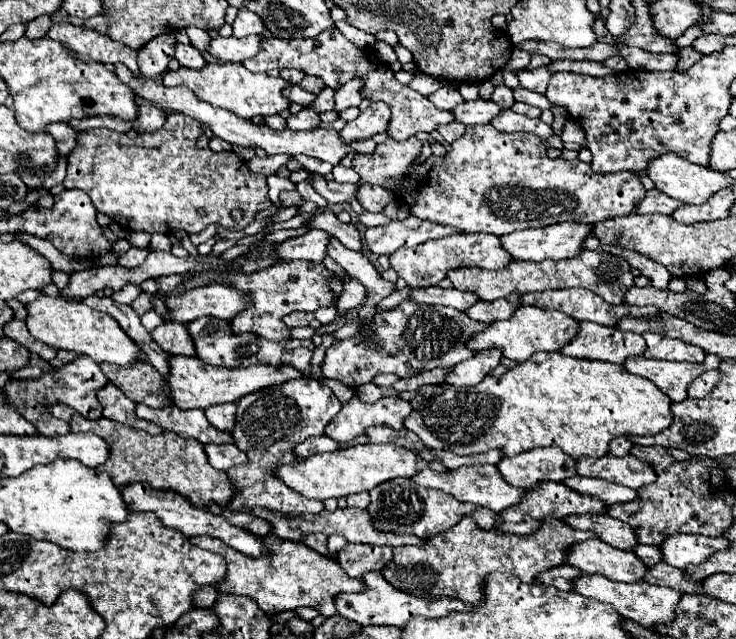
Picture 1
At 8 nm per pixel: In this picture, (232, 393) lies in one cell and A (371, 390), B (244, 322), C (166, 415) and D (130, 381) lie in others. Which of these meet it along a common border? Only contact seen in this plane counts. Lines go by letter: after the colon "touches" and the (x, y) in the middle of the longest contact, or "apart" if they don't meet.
A: apart
B: apart
C: touches (187, 408)
D: touches (167, 391)

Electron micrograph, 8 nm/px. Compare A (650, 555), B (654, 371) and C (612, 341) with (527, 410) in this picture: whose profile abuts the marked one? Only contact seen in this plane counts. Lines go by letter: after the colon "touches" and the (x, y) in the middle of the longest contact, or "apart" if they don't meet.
A: apart
B: touches (648, 380)
C: touches (589, 359)

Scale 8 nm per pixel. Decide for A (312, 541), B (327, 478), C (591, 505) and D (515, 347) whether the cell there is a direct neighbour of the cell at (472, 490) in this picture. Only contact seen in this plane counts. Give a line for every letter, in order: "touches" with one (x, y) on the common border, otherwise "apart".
A: apart
B: touches (428, 467)
C: touches (512, 505)
D: apart

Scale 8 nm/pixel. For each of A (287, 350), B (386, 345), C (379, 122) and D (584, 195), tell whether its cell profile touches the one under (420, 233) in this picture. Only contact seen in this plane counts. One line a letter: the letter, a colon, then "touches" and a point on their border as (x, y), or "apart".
A: apart
B: apart
C: apart
D: touches (434, 222)

